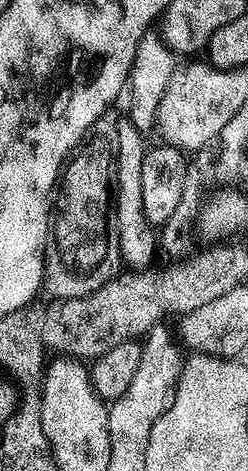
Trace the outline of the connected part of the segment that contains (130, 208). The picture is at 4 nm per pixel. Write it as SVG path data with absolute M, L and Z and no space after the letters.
M122 116L115 123L117 130L117 230L120 238L120 252L123 263L132 270L144 270L158 252L158 240L155 229L144 218L143 202L141 201L141 171L143 158L148 151L144 146L145 137L137 127Z

